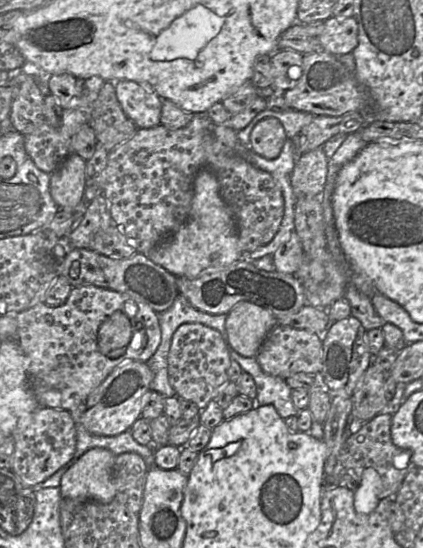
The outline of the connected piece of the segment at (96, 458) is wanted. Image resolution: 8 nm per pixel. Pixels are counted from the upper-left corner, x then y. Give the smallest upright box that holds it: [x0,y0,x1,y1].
[60,448,116,504]

